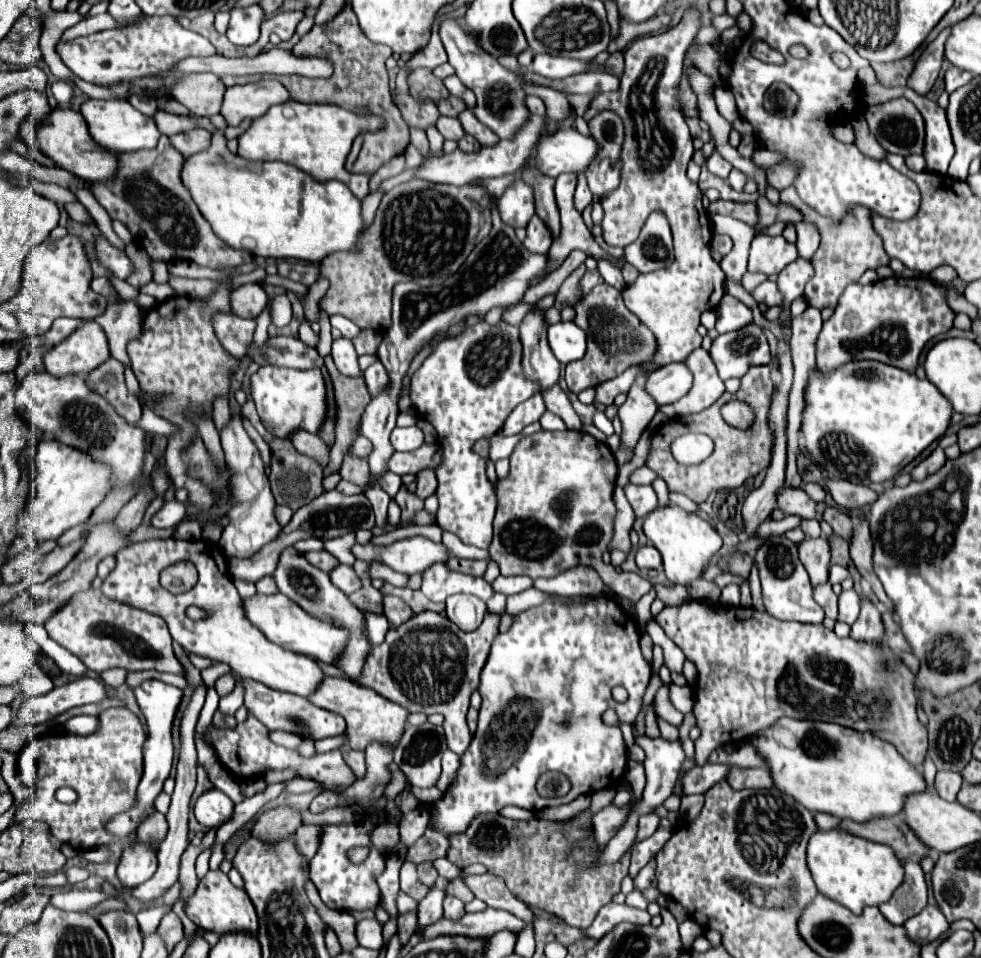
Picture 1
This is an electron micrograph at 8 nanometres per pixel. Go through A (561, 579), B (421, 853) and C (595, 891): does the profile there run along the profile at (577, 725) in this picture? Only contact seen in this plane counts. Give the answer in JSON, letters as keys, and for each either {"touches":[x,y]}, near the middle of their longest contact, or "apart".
{"A":{"touches":[579,596]},"B":{"touches":[437,829]},"C":{"touches":[471,821]}}

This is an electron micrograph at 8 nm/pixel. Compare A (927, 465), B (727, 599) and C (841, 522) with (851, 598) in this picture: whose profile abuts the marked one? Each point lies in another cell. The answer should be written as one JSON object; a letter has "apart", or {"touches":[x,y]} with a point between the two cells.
{"A":"apart","B":"apart","C":"apart"}

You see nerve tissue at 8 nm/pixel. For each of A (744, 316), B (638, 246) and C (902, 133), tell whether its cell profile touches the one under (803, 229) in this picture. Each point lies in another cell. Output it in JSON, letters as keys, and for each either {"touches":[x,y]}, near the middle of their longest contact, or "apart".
{"A":"apart","B":"apart","C":"apart"}

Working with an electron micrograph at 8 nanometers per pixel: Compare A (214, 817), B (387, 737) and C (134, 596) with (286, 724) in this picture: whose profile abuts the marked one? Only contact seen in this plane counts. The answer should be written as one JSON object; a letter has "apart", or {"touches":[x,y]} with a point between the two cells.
{"A":"apart","B":{"touches":[329,711]},"C":{"touches":[272,688]}}

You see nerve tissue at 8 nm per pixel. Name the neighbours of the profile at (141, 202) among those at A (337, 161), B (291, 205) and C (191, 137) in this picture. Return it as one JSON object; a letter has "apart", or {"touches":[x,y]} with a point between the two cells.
{"A":"apart","B":{"touches":[220,236]},"C":{"touches":[176,148]}}

